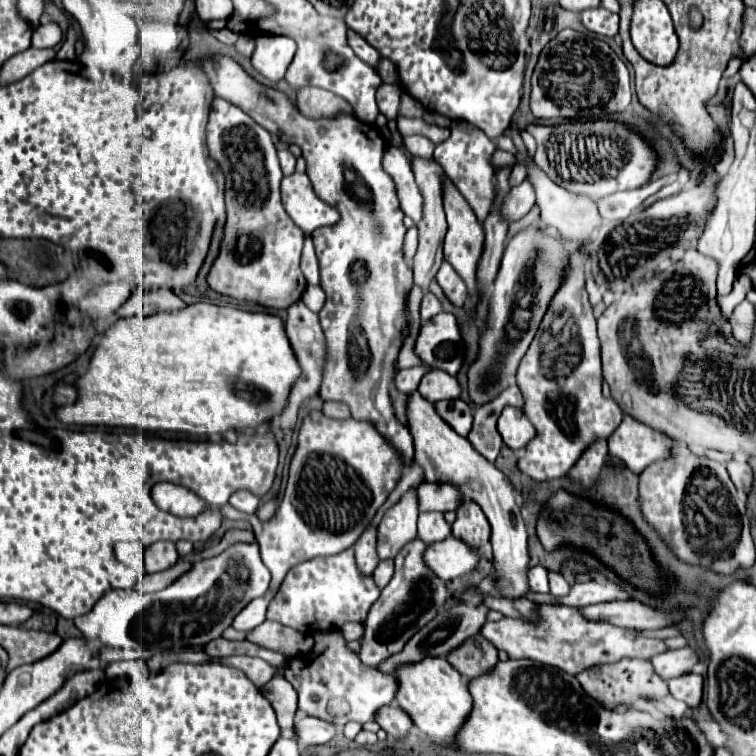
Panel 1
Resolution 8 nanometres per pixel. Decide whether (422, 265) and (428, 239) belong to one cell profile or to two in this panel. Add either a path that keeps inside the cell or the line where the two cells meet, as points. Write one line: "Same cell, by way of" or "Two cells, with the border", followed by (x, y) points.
Same cell, by way of (432, 252)

